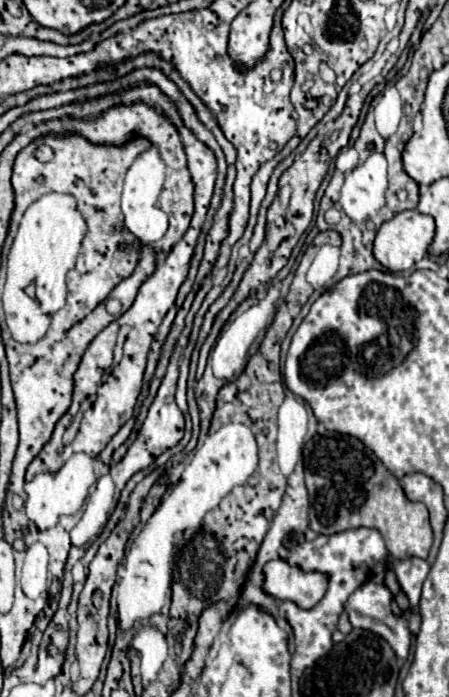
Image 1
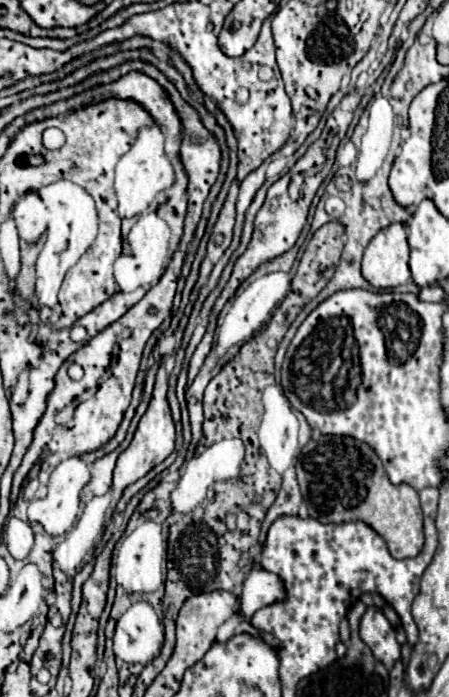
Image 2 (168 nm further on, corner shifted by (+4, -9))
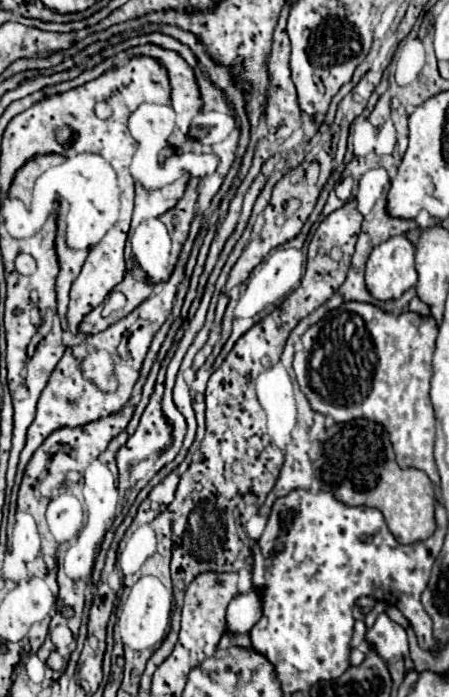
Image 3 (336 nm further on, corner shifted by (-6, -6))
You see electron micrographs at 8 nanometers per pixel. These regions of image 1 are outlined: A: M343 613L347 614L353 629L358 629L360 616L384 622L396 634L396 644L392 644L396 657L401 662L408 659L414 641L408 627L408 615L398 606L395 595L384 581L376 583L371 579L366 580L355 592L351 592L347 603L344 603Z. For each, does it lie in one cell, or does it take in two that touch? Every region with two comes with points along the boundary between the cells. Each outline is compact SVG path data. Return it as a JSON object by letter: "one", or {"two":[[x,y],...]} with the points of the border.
{"A":"one"}

